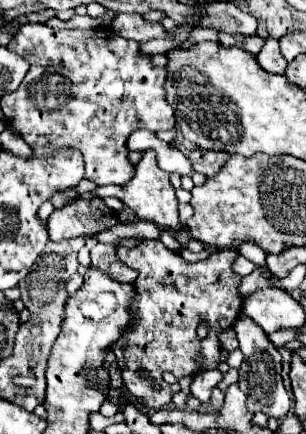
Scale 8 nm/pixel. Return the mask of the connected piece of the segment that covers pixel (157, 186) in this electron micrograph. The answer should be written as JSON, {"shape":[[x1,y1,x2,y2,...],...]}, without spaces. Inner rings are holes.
{"shape":[[148,150,142,156,142,160,136,164,136,174,134,174,134,178,130,182,126,182,122,186,108,186,108,188,98,186,92,194,98,196,98,198,116,196,130,210,134,210,138,218,154,222,160,228,166,228,166,230,172,230,172,232,180,232,184,228,184,224,178,218,178,200,176,200,176,194,174,194,174,186,170,184,170,174,158,168,156,152,152,152,152,150]]}

